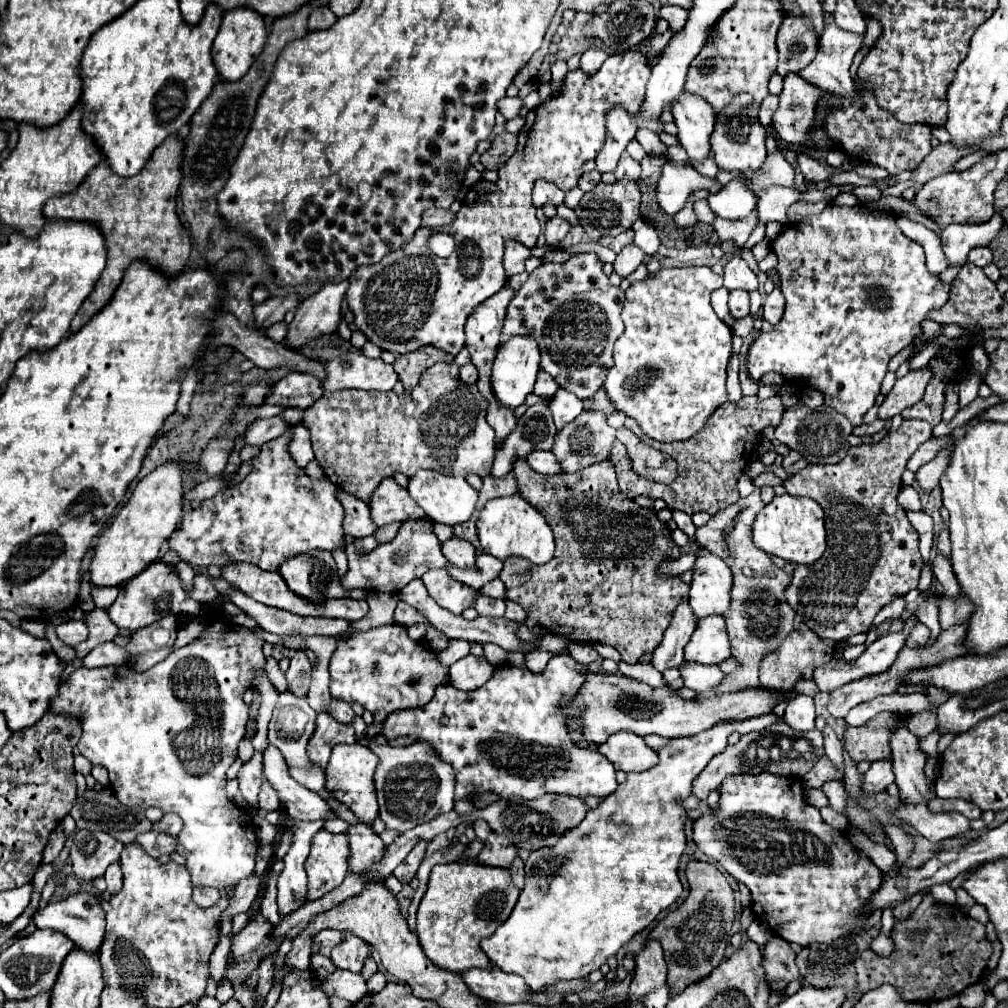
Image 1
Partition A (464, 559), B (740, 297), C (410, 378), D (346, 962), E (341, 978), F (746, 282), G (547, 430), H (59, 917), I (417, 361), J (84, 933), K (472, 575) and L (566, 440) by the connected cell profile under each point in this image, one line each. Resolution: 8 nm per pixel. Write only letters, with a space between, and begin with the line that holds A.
A
B
C I
D
E
F
G
H J
K
L

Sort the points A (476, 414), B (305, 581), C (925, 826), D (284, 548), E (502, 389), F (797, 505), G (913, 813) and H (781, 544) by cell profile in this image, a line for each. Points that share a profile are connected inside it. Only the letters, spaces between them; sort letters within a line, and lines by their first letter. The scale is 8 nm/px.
A
B
C G
D
E
F H

